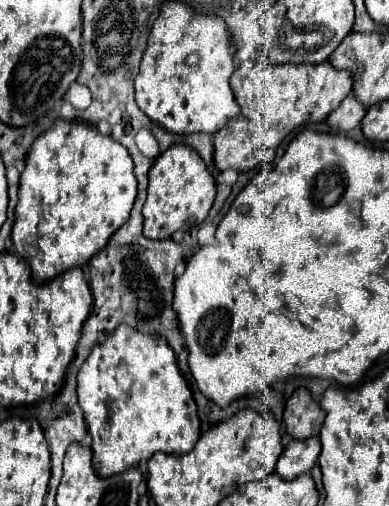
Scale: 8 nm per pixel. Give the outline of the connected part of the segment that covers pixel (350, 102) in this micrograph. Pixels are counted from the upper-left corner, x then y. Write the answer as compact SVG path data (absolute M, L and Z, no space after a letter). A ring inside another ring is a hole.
M350 94L342 100L342 104L328 116L328 124L336 130L348 132L354 128L360 128L362 118L366 116L366 108L362 104L358 104L356 96Z

